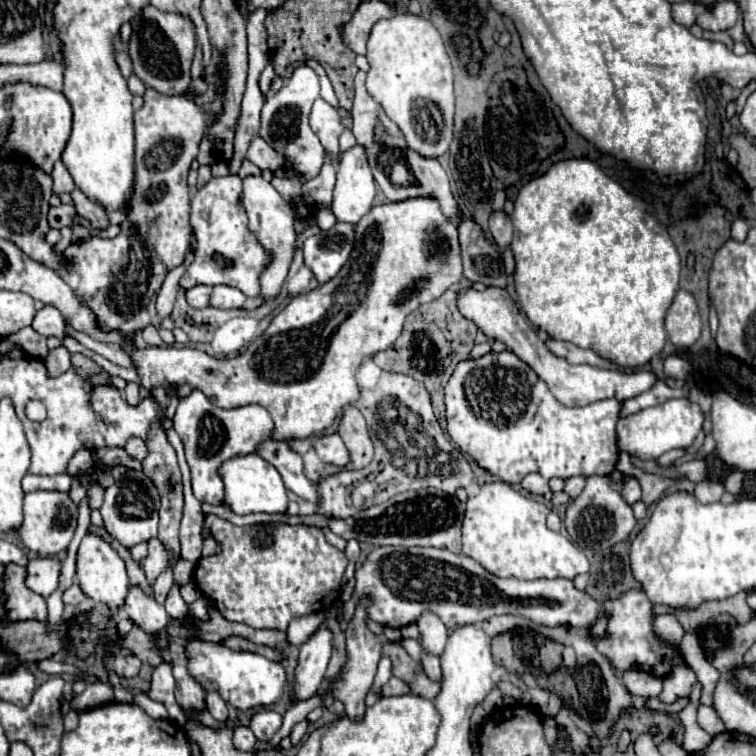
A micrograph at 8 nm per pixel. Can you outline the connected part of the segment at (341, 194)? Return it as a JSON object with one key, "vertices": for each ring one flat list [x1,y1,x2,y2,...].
{"vertices":[[352,147,342,155,330,211,336,221,356,225,372,207,376,195,374,177,362,147]]}

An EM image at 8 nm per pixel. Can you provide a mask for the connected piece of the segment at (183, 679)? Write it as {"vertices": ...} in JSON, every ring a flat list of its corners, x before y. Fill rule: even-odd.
{"vertices":[[174,663,174,679,176,679,176,699,184,711,188,709,204,709,206,691,202,685,188,673,184,663]]}

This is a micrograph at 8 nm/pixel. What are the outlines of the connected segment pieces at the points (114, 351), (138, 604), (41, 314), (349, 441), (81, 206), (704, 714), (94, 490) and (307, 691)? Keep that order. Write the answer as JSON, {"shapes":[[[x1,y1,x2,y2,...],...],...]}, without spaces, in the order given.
{"shapes":[[[67,322,66,327,69,335,75,338,87,349,101,355,119,366,125,368,134,367,131,357,118,345,101,343,84,333,75,332,75,330]],[[130,585,124,601,124,613,140,625,146,633,164,637,164,625,168,621,168,613,164,605,160,605,152,595,146,595,140,585]],[[44,305,44,307,36,313,36,317,34,317,34,321,32,321,32,329,34,329,36,333,44,335,44,337,54,335,54,337,62,339,62,337,66,335,64,317,62,317,62,313,60,313,54,305]],[[346,407,342,421,340,421,340,437,344,439,346,447,350,449,352,461,346,469,362,469,372,461,374,445,366,429,366,419,356,407]],[[74,189,70,195,74,199,76,213,86,217,92,223,92,227,108,227,108,219,106,219,106,213,104,213,102,205,94,203,92,199,88,199,80,189]],[[704,705,698,707,698,725,706,733,710,733,712,737,716,737,716,735,720,735,720,733,726,731,726,725,722,723,722,719,718,719,716,711,712,707,704,707]],[[92,483,90,489,88,489,88,495,90,495,90,507,96,509,102,505,102,495,104,495,104,489,98,485,98,483]],[[322,623,310,635,310,639,300,645,300,659,296,667,296,685,294,685,296,701,316,695,316,691,324,681,330,653,332,653,332,631,326,627,326,623]]]}

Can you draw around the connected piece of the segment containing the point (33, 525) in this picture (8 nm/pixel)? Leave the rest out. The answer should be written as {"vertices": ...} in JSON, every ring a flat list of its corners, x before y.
{"vertices":[[32,491,24,495,24,521,18,527,22,543,40,553,40,555,56,555,68,549,70,539,76,529,78,519,78,505,70,499,68,493,62,491]]}

